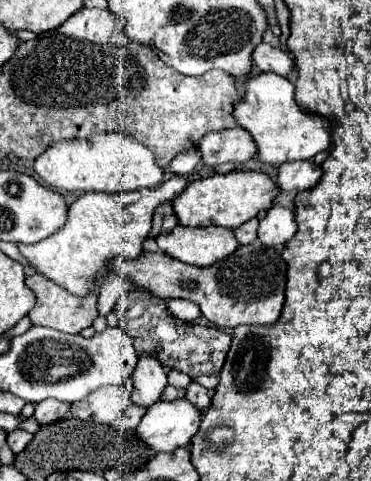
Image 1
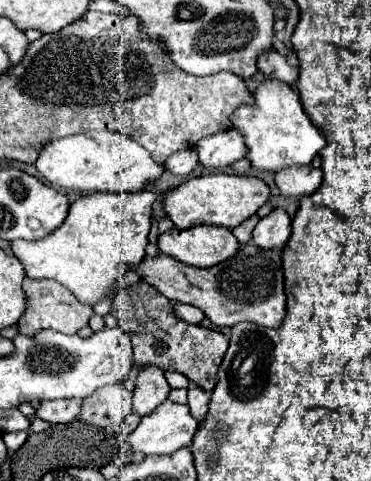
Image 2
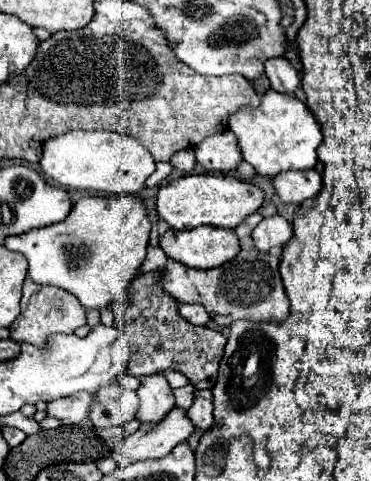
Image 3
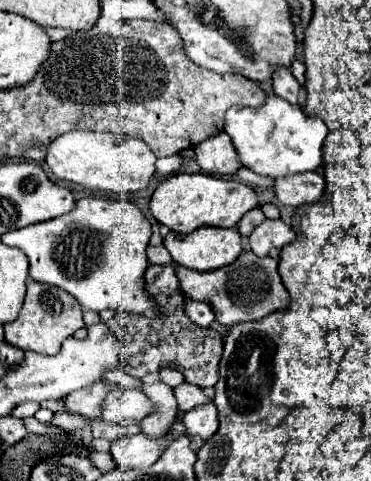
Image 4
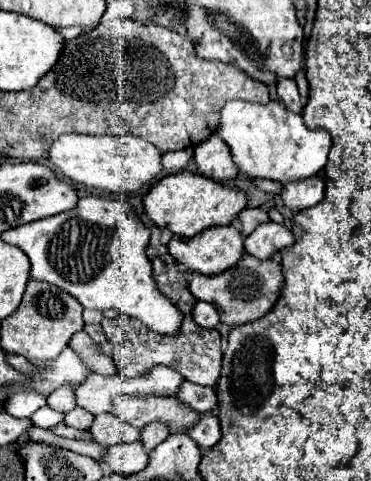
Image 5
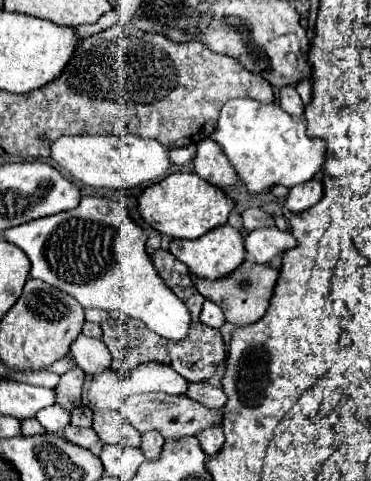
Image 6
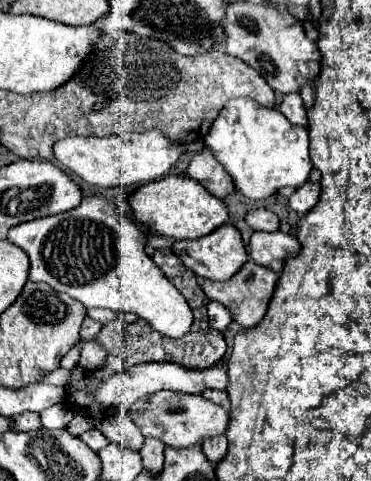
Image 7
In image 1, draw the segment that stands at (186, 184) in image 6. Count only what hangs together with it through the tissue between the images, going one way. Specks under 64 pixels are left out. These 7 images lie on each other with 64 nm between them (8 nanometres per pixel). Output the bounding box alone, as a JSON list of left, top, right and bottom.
[172,168,278,230]

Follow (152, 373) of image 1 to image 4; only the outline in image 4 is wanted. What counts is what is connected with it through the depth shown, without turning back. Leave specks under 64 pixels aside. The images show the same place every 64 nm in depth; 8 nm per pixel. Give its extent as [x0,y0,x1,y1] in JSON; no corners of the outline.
[140,382,178,438]

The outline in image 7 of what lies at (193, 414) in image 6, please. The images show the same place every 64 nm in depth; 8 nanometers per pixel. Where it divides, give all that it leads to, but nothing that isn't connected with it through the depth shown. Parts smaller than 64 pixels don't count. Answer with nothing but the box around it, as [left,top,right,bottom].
[130,390,228,448]

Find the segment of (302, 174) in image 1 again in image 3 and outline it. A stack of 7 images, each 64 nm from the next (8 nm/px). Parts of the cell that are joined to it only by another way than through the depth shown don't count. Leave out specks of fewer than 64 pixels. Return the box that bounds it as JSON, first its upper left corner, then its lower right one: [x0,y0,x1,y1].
[274,170,322,204]

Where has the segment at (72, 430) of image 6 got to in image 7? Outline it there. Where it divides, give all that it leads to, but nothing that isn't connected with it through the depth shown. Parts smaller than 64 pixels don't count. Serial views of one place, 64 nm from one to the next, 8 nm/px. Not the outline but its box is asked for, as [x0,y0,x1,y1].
[80,428,108,452]

